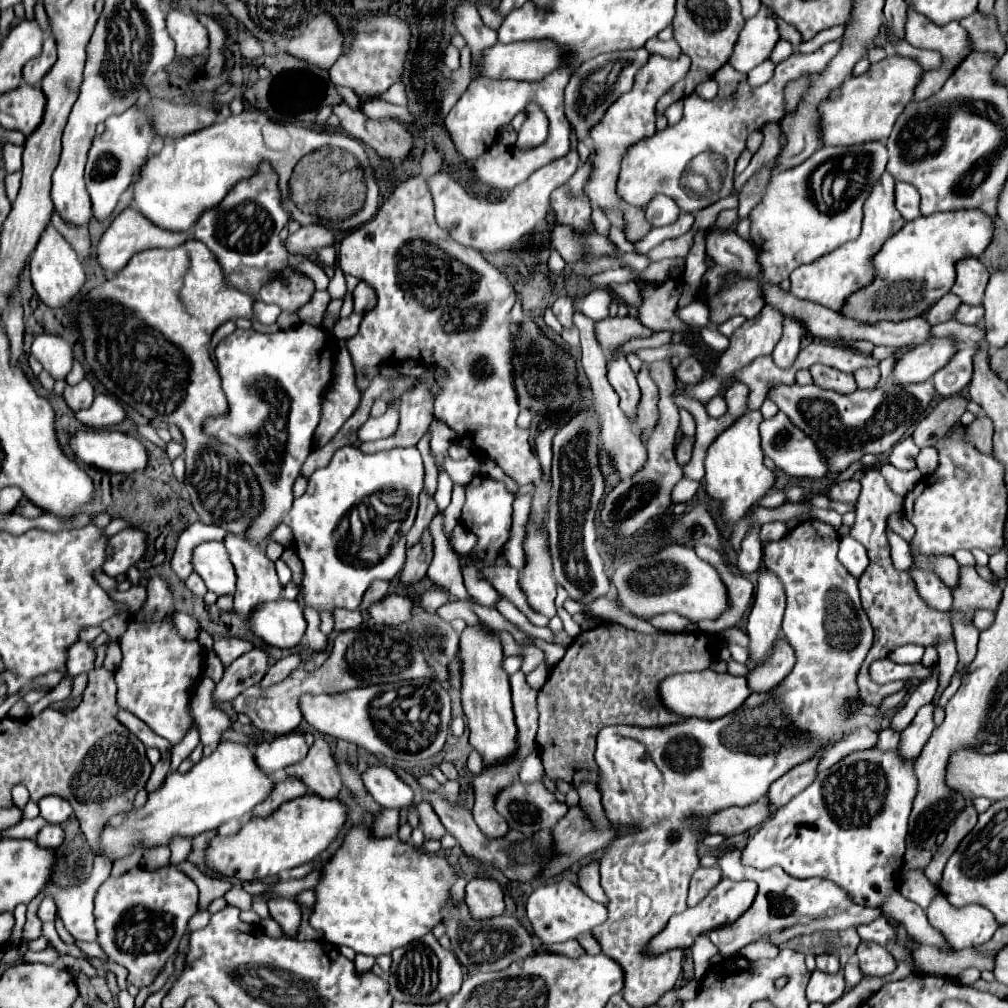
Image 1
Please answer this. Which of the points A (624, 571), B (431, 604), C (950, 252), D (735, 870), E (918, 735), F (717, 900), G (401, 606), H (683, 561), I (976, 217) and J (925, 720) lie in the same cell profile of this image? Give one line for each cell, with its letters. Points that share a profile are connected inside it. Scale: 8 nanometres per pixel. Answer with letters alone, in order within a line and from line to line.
A H
B
C I
D
E J
F
G

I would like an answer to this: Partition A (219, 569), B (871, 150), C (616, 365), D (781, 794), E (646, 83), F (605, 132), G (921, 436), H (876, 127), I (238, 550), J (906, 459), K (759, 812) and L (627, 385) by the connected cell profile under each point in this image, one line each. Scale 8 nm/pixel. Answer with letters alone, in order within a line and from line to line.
A
B
C L
D
E F
G
H
I
J
K

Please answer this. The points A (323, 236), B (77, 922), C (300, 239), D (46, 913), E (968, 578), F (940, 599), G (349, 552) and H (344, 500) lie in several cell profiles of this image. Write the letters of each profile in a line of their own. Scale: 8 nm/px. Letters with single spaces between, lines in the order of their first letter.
A C
B
D
E
F
G H

